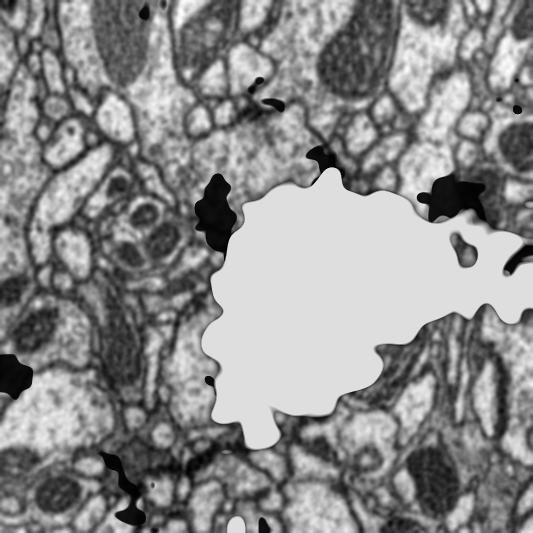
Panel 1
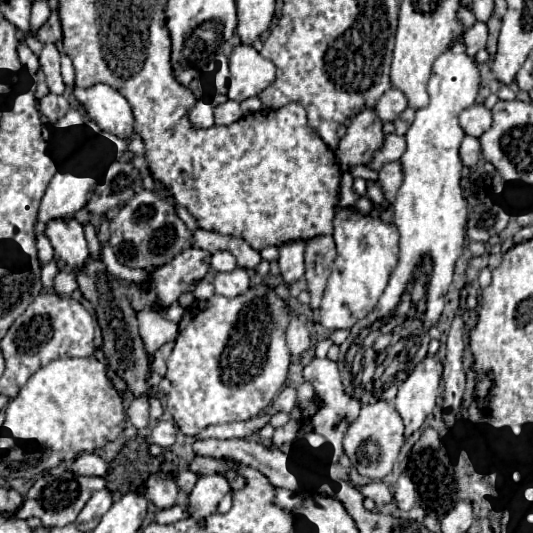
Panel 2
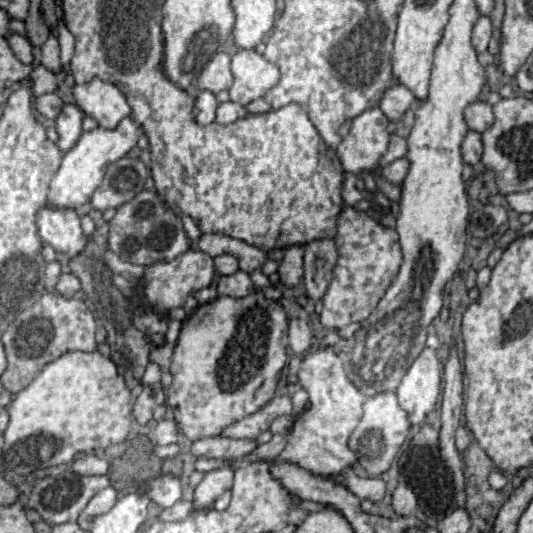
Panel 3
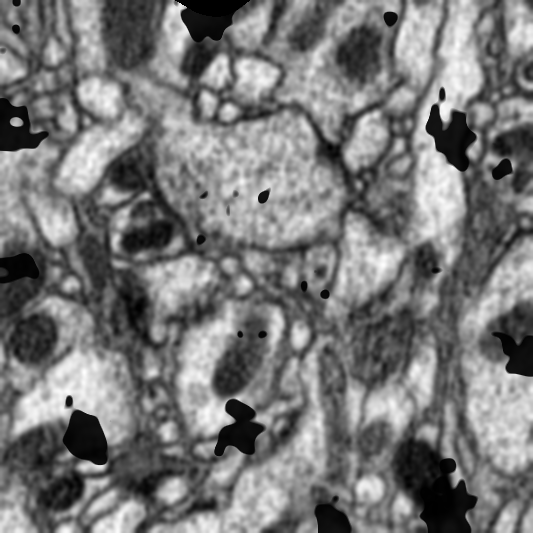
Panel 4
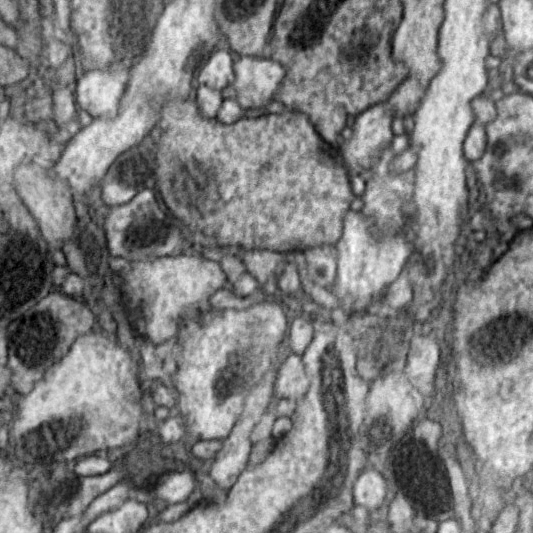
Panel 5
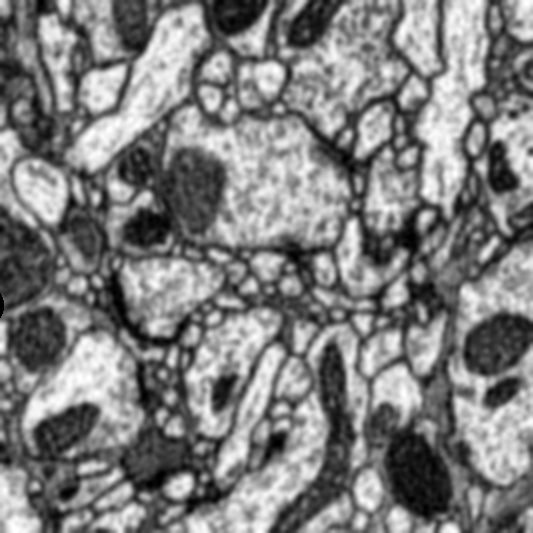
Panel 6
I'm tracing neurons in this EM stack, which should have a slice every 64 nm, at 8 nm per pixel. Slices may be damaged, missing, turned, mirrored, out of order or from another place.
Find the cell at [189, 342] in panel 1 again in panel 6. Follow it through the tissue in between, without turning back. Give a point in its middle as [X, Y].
[223, 364]

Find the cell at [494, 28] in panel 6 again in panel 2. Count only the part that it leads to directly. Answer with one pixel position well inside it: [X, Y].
[476, 39]

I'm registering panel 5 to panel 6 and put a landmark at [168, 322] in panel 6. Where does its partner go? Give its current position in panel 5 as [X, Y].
[168, 322]

